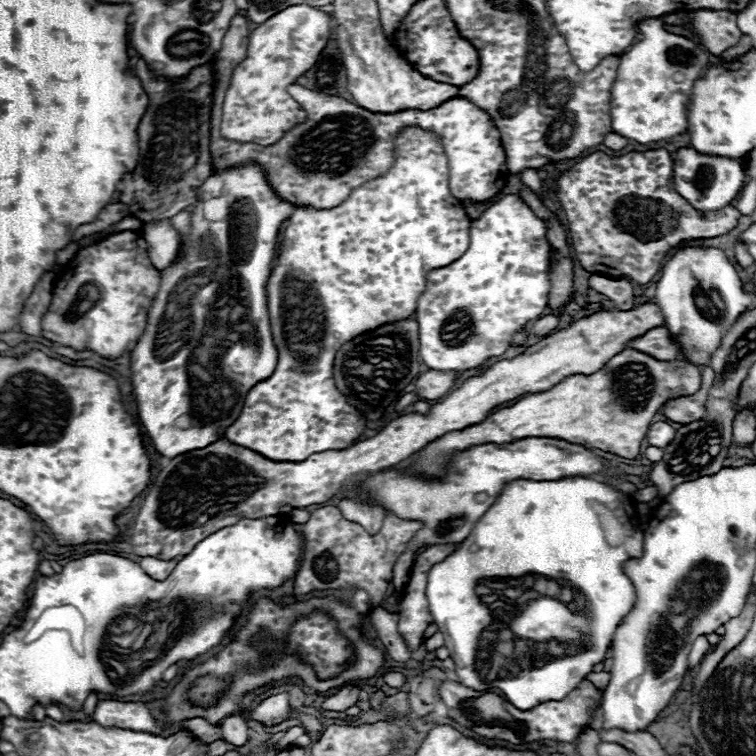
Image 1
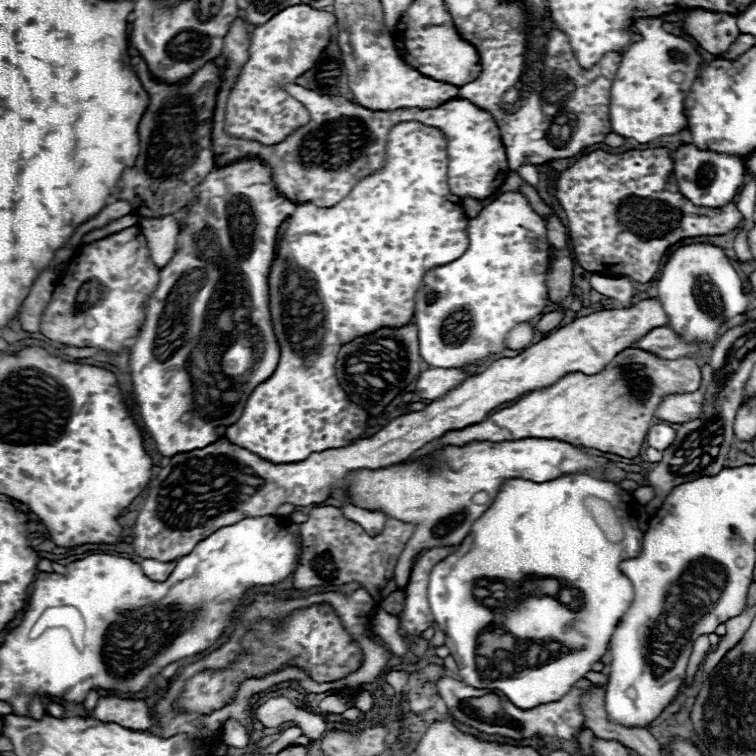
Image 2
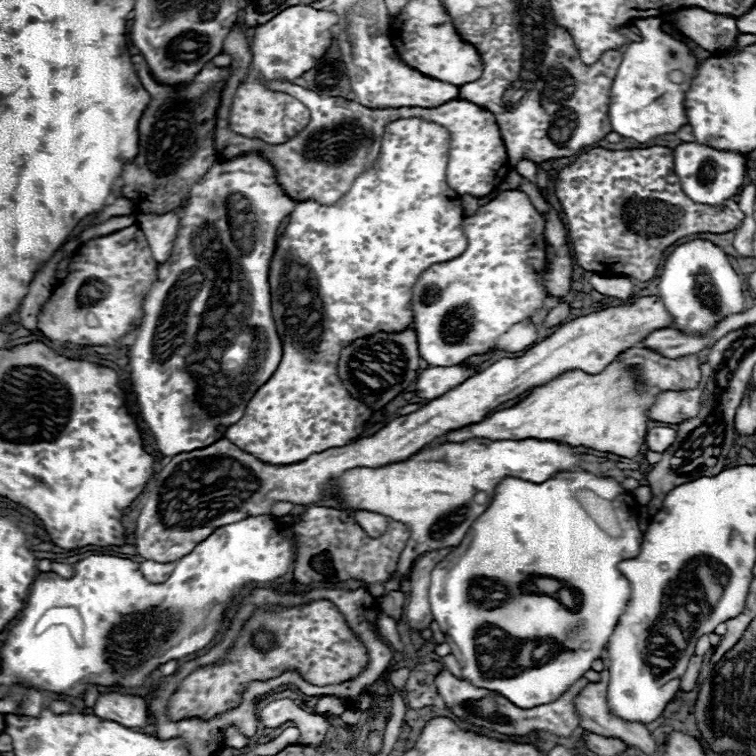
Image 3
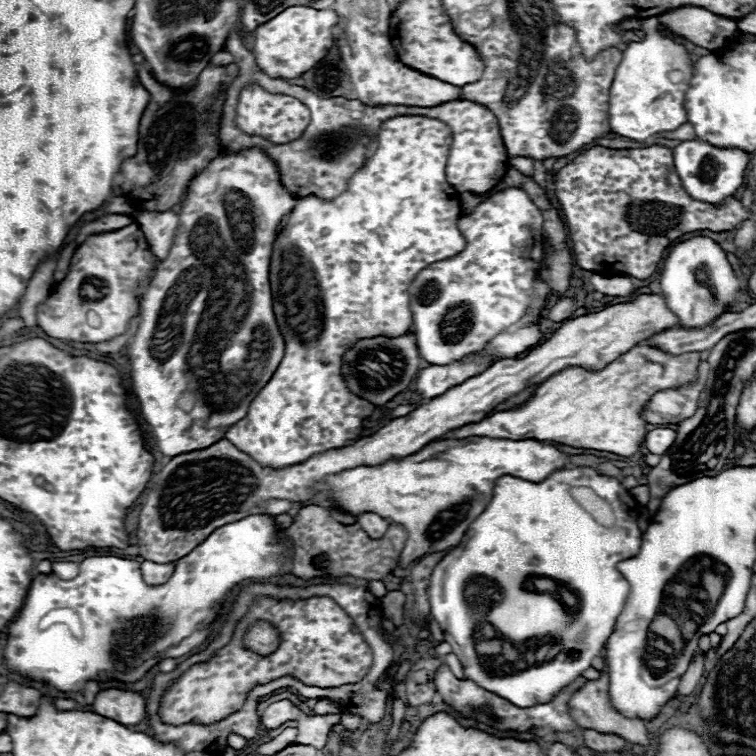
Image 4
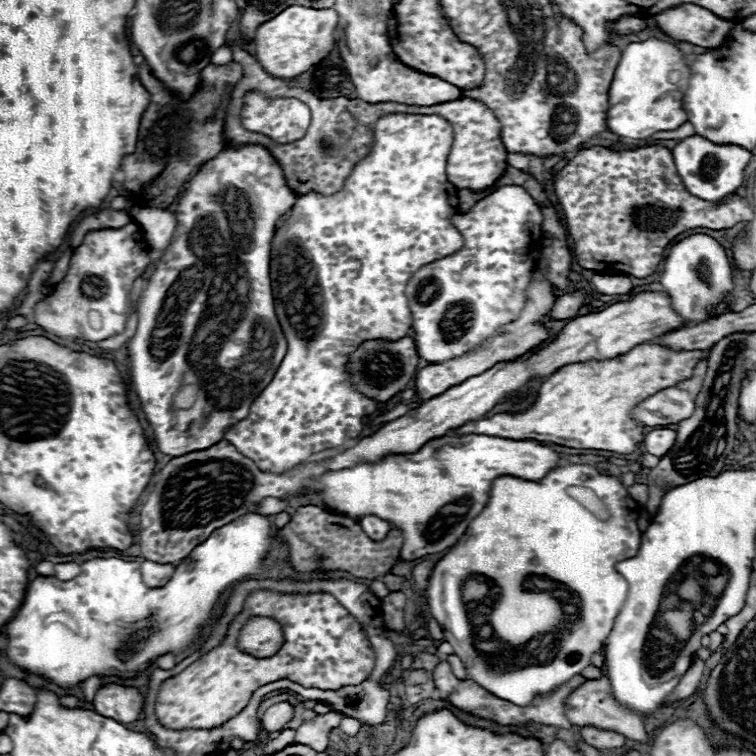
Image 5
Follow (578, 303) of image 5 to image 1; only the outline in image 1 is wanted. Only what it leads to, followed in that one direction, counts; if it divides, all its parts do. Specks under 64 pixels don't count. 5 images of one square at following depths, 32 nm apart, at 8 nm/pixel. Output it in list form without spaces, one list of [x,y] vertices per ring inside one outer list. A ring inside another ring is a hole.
[[[548,314],[548,316],[536,320],[536,322],[530,326],[530,336],[544,338],[544,336],[548,336],[548,334],[558,326],[558,322],[560,322],[560,318],[558,318],[556,314]]]

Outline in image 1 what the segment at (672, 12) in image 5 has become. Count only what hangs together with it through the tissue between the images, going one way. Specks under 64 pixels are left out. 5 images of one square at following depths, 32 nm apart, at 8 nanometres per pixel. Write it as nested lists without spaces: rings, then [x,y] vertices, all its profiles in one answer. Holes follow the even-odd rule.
[[[696,10],[692,30],[702,38],[702,44],[712,54],[722,54],[740,40],[736,14],[730,10]]]

